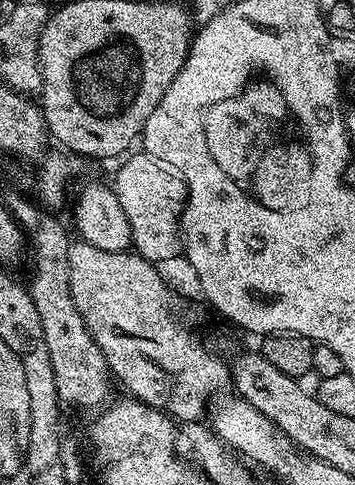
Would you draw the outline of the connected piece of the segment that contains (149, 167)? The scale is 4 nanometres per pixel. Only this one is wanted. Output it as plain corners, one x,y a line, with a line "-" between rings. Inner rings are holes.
145,152
137,153
131,153
125,159
127,162
115,172
112,189
116,200
120,200
120,208
124,208
128,228
132,228
133,249
141,258
163,264
180,254
179,223
182,209
186,207
186,180
173,166

